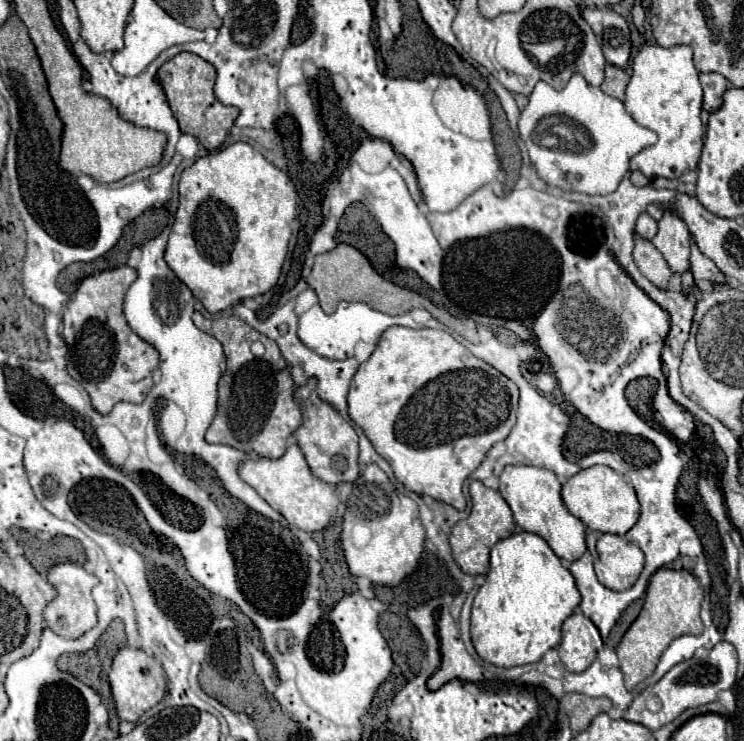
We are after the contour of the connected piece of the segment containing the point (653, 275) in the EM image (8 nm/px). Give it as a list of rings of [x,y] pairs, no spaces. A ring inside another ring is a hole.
[[[635,236],[633,260],[647,280],[651,280],[659,290],[667,290],[667,282],[671,278],[669,266],[665,264],[661,252],[657,252],[657,248],[653,248],[649,240],[641,240],[639,236]]]

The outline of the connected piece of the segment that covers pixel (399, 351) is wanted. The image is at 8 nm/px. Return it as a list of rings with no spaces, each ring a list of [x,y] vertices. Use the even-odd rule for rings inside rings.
[[[391,326],[383,332],[377,350],[371,354],[371,358],[367,362],[363,362],[357,370],[357,374],[353,376],[353,384],[349,390],[349,417],[357,426],[363,428],[363,432],[367,434],[367,438],[371,440],[371,444],[377,448],[377,452],[391,464],[397,480],[401,484],[405,484],[407,490],[423,496],[431,496],[439,502],[451,504],[457,510],[465,510],[465,496],[463,496],[463,482],[465,478],[481,464],[481,460],[485,458],[487,450],[499,442],[505,440],[511,432],[511,428],[515,426],[517,420],[517,400],[519,400],[519,392],[515,382],[511,382],[507,376],[503,376],[499,370],[495,370],[493,366],[489,366],[487,362],[479,360],[477,356],[473,356],[461,342],[457,342],[449,332],[445,330],[433,330],[433,328],[421,328],[421,330],[413,330],[413,328],[405,328],[405,326]]]

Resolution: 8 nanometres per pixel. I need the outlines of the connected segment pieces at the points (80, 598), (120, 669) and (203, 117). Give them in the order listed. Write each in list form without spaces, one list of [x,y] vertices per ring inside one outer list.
[[[73,562],[53,566],[49,570],[47,580],[57,590],[57,598],[51,600],[45,608],[47,626],[55,634],[59,634],[63,638],[69,638],[69,640],[75,640],[75,638],[83,636],[87,630],[91,630],[97,624],[97,608],[95,608],[95,602],[91,598],[91,590],[99,580],[93,574],[89,574],[85,568],[81,568],[79,564],[73,564]]]
[[[121,648],[117,652],[117,656],[113,658],[113,666],[109,670],[109,684],[117,716],[127,722],[137,722],[151,706],[161,702],[167,692],[163,668],[155,662],[155,658],[147,656],[143,650],[137,648]]]
[[[181,52],[159,68],[157,78],[161,80],[161,84],[165,88],[169,106],[173,108],[173,112],[179,120],[181,132],[193,134],[207,150],[219,148],[223,144],[223,140],[227,138],[235,118],[239,116],[239,110],[235,106],[225,106],[215,98],[215,92],[213,92],[215,78],[217,78],[215,68],[207,60],[199,58],[197,54]]]

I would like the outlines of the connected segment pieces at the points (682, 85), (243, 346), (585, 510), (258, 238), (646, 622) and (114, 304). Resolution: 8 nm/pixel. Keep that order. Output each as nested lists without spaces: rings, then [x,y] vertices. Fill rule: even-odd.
[[[649,42],[641,44],[633,58],[625,110],[637,124],[653,130],[657,142],[631,158],[631,170],[639,170],[647,178],[679,178],[683,172],[695,170],[703,148],[702,102],[703,89],[699,72],[693,66],[693,50],[689,46],[663,48]]]
[[[195,312],[193,320],[203,332],[215,336],[223,344],[227,356],[227,370],[219,380],[217,414],[205,440],[209,444],[233,446],[241,452],[255,452],[263,458],[279,458],[287,448],[287,438],[301,424],[301,410],[293,398],[295,384],[279,346],[237,316],[207,320]],[[257,340],[265,344],[265,354],[261,358],[251,352],[251,344]]]
[[[591,466],[571,476],[563,484],[561,498],[569,512],[573,512],[573,516],[577,516],[587,528],[597,532],[625,536],[639,518],[639,500],[635,496],[635,490],[623,480],[621,474],[613,472],[609,466]]]
[[[235,142],[219,152],[199,158],[193,166],[183,170],[179,180],[179,208],[165,250],[165,260],[211,314],[221,312],[245,298],[265,294],[277,284],[295,216],[297,192],[289,176],[267,162],[263,154],[249,144]]]
[[[661,568],[657,570],[645,594],[643,608],[631,628],[625,632],[621,642],[617,644],[617,656],[621,660],[621,670],[625,676],[625,688],[631,692],[641,680],[655,672],[655,666],[665,652],[665,648],[683,634],[699,636],[703,632],[703,622],[699,618],[699,608],[703,600],[703,588],[699,586],[697,578],[687,570],[673,570]]]
[[[131,266],[87,276],[63,308],[61,338],[71,354],[69,362],[75,366],[67,372],[87,390],[91,406],[99,414],[109,414],[117,402],[141,404],[153,388],[151,374],[159,366],[159,352],[141,340],[123,316],[123,298],[135,278],[137,272]]]

